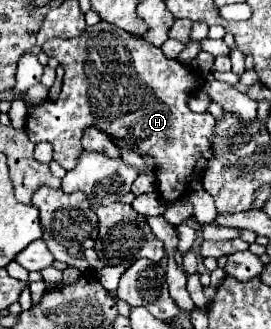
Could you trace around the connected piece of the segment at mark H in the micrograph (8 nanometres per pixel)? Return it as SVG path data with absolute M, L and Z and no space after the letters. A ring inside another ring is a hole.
M103 20L83 30L81 36L75 36L69 40L63 40L63 38L47 40L43 44L43 52L59 60L59 64L65 68L65 78L63 78L63 88L57 100L45 100L33 106L27 104L27 136L33 144L49 142L53 146L53 160L59 162L65 170L71 170L83 150L81 146L83 130L89 126L97 126L105 134L117 138L123 148L129 148L137 154L151 154L155 158L159 194L167 202L179 200L189 194L187 190L193 178L195 160L199 158L201 152L209 150L215 118L209 112L195 114L189 110L187 100L191 92L195 90L197 80L187 66L175 60L167 60L161 48L141 38L135 38L127 34L125 30Z

